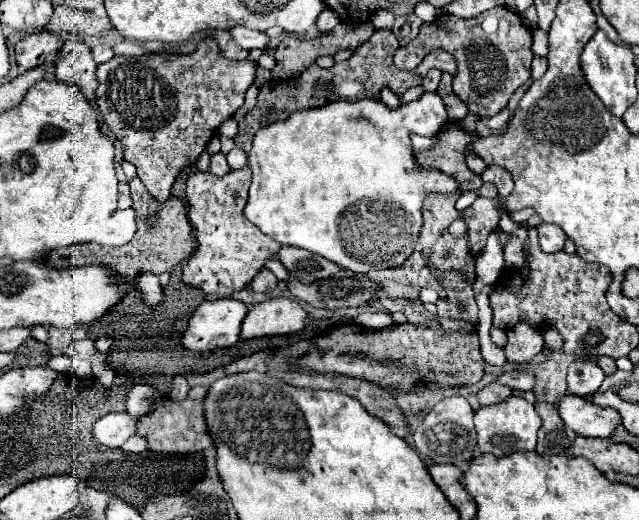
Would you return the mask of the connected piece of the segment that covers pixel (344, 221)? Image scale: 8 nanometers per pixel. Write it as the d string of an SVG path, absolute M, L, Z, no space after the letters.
M360 99L360 101L340 101L340 103L328 103L324 107L308 109L308 111L298 111L290 115L286 121L276 121L270 123L262 129L258 129L254 137L252 151L248 155L248 167L252 169L252 187L250 187L250 197L248 205L244 209L244 215L268 237L278 241L280 245L294 245L306 251L312 251L316 255L326 257L328 261L334 261L336 265L354 271L354 273L370 273L370 271L382 271L390 267L402 265L412 251L416 249L416 241L420 235L420 227L424 223L422 219L422 205L424 199L432 193L454 193L458 191L456 179L450 175L444 175L438 169L428 169L422 167L412 151L410 143L410 133L418 133L424 137L436 137L442 125L446 123L446 109L380 109L380 101L376 99Z

